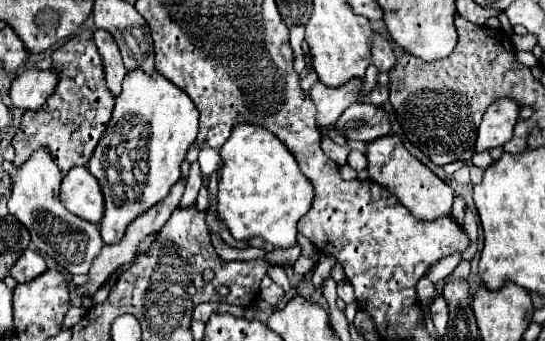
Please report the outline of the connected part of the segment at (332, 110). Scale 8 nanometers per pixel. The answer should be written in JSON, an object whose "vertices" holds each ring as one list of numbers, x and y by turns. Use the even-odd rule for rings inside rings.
{"vertices":[[350,79,342,87,326,87,320,81,310,89,310,99,318,109,316,123,320,127,336,125,340,115,358,99,358,91,362,87,360,79]]}

